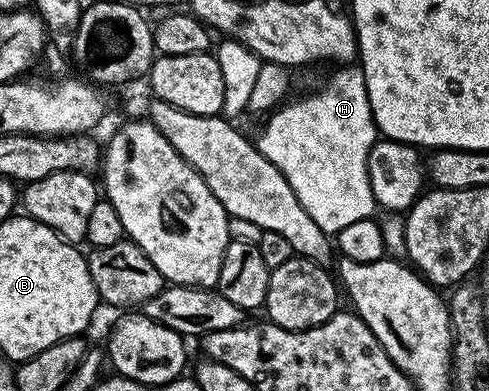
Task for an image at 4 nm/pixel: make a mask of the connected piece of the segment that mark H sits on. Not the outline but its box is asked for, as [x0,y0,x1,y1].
[257,64,377,236]

